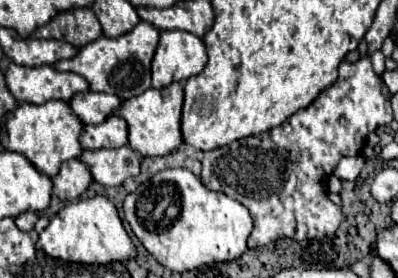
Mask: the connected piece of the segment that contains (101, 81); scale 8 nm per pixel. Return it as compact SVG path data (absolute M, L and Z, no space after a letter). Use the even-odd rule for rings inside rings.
M140 21L136 29L132 29L130 33L120 35L116 39L98 37L96 41L84 45L74 59L58 61L54 67L58 71L72 71L82 75L90 83L92 91L104 91L104 93L118 95L120 99L132 99L152 87L150 67L152 67L158 41L160 41L160 29L156 29L146 21Z

